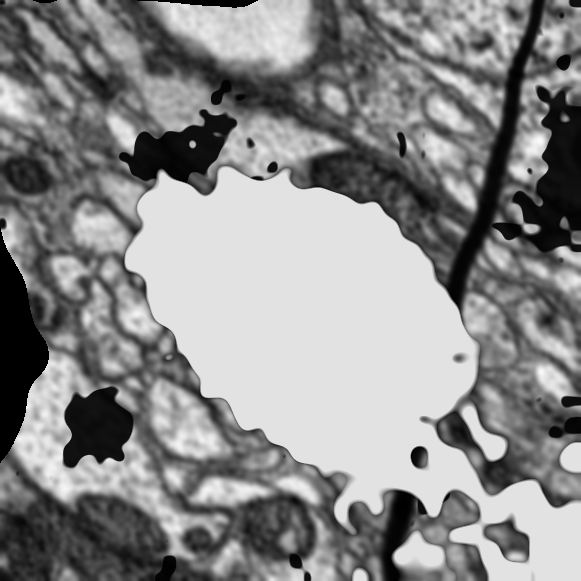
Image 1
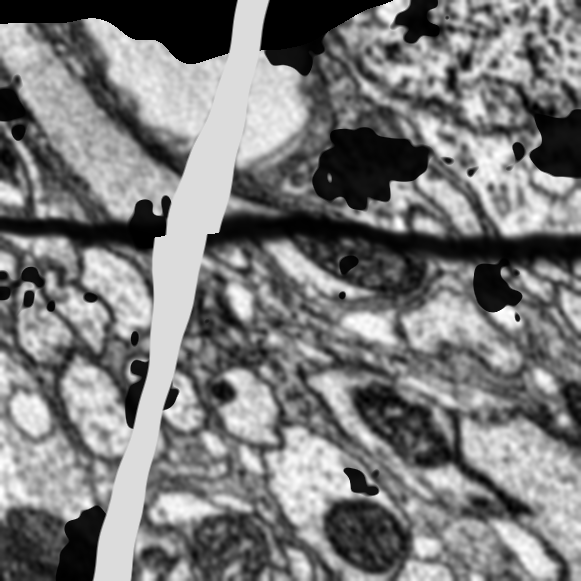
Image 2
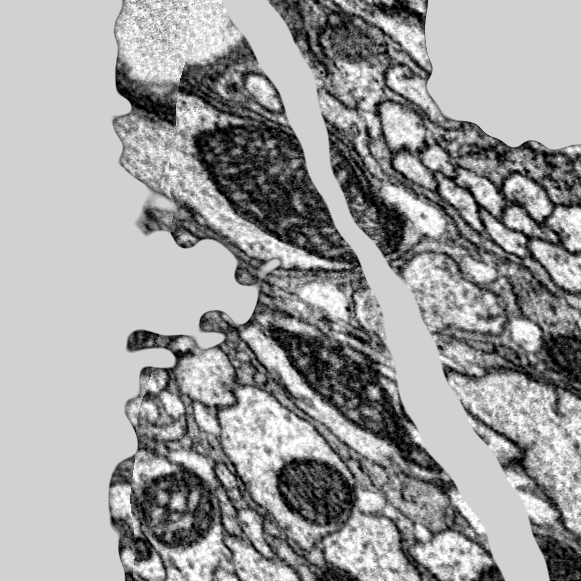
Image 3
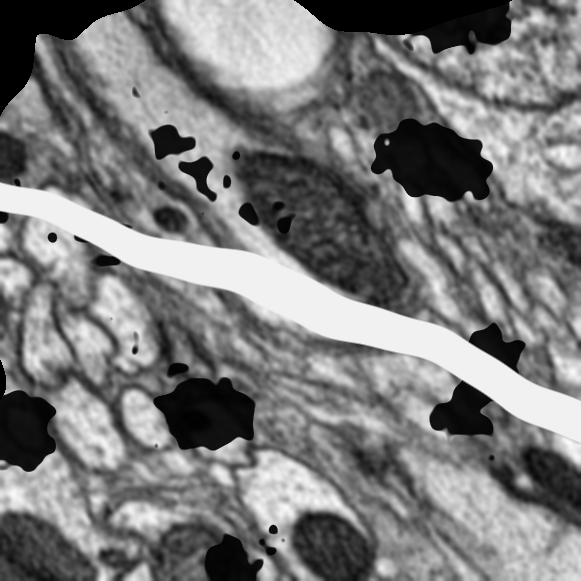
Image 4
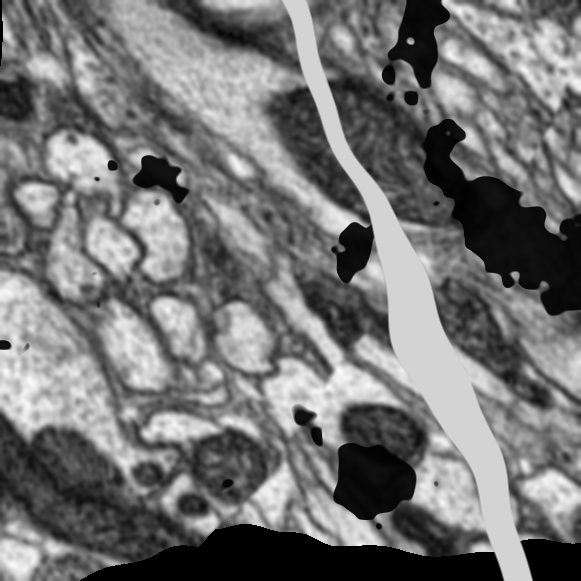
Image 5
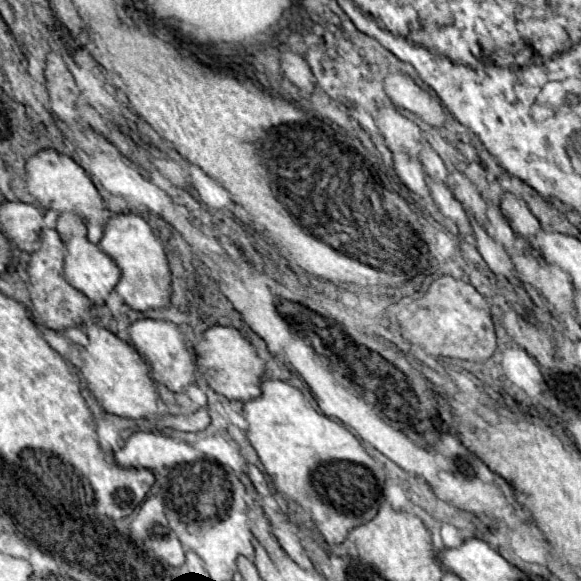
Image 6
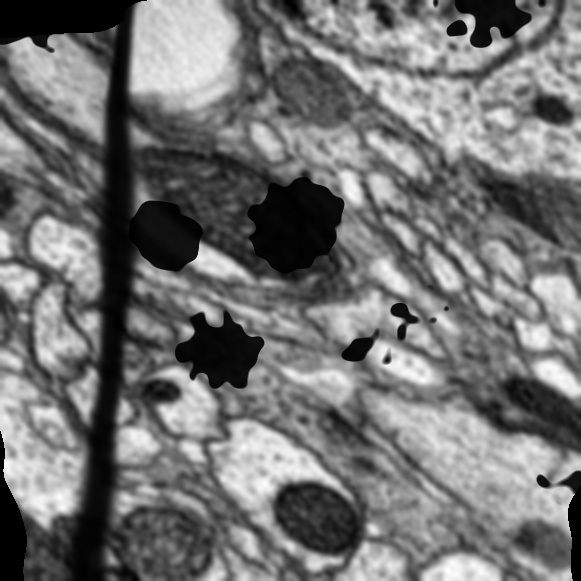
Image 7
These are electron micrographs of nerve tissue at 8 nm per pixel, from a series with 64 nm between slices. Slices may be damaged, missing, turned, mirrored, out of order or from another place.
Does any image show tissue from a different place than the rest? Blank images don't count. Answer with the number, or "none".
none

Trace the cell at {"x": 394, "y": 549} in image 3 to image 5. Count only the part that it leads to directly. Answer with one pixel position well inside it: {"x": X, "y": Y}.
{"x": 444, "y": 487}

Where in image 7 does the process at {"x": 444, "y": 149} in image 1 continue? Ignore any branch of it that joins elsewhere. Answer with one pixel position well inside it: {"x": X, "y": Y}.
{"x": 387, "y": 196}

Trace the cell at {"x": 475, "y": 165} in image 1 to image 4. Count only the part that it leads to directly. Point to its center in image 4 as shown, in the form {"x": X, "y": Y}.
{"x": 472, "y": 245}

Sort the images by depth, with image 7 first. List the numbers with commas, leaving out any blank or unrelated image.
7, 4, 2, 3, 5, 6, 1

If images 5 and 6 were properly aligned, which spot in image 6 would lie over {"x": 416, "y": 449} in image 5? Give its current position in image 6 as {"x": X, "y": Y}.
{"x": 373, "y": 505}

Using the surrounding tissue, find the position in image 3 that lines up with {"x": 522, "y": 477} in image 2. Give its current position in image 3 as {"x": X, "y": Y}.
{"x": 502, "y": 416}

